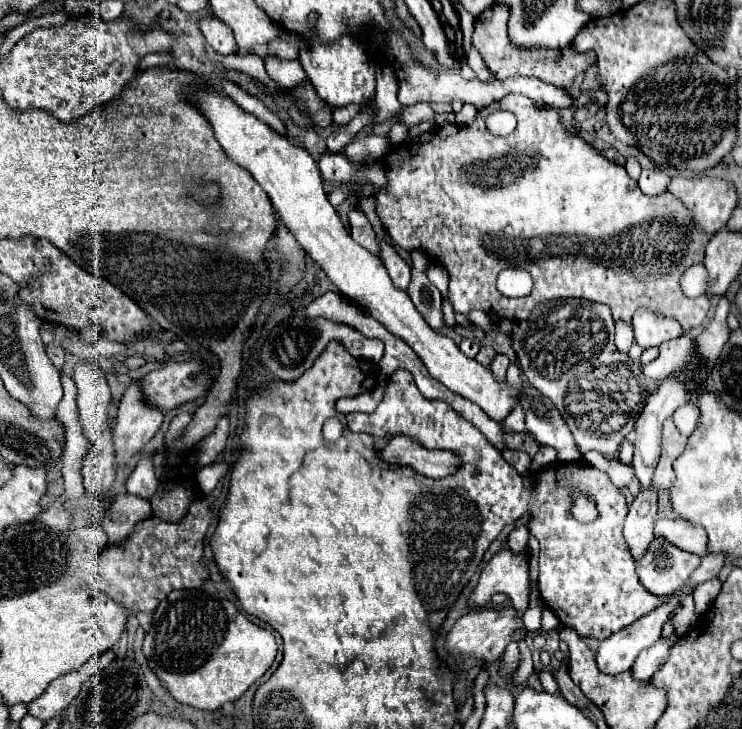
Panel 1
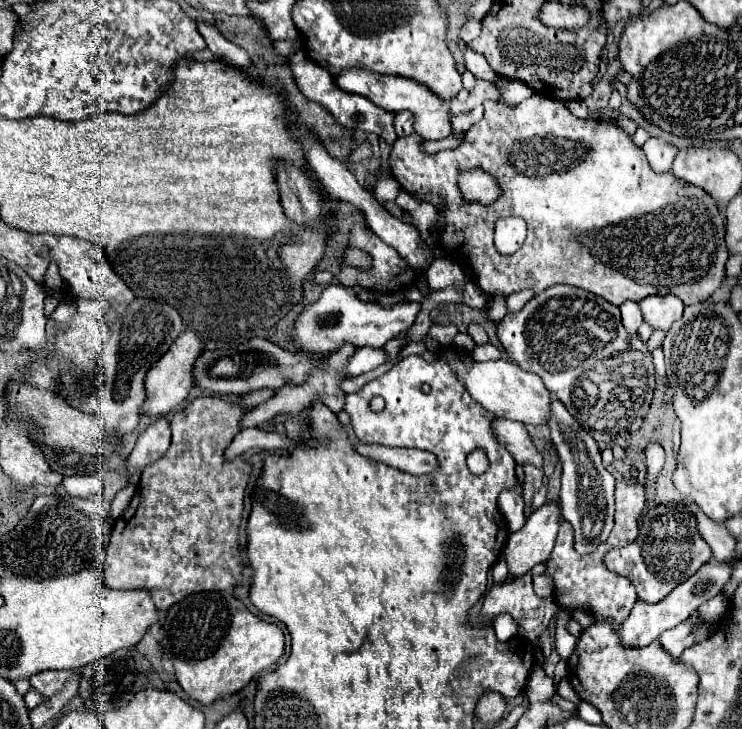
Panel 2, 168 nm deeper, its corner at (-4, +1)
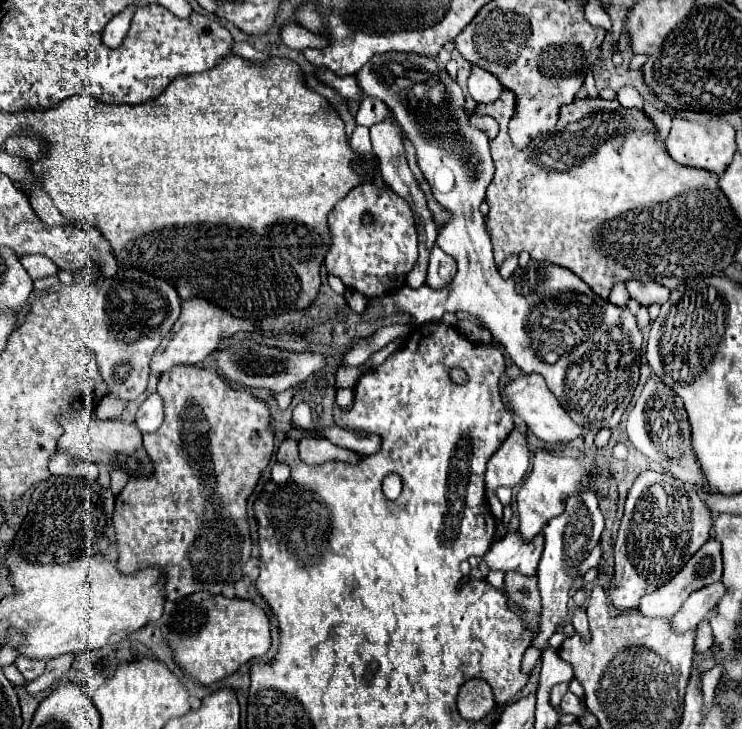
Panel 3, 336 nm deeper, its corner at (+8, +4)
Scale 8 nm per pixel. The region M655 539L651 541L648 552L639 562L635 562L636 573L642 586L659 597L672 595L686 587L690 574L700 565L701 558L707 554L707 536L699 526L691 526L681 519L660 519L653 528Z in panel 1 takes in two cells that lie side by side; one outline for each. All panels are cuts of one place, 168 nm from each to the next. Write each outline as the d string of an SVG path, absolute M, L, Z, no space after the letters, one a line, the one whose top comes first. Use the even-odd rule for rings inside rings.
M660 519L653 528L654 537L669 546L700 556L707 554L707 536L699 526L691 526L681 519Z
M655 538L644 558L635 562L635 565L642 586L654 595L665 597L685 588L690 574L698 568L700 562L700 556Z

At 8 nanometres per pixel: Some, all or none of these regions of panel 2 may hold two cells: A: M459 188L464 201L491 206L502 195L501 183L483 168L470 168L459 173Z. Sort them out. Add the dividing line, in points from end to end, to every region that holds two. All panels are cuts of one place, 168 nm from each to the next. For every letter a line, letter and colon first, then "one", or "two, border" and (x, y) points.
A: one

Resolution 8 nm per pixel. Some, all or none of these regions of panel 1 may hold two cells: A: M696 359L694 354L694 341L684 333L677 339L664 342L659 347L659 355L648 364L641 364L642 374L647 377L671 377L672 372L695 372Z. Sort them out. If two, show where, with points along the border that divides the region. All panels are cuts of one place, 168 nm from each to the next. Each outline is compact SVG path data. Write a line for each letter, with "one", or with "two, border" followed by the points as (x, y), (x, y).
A: one

